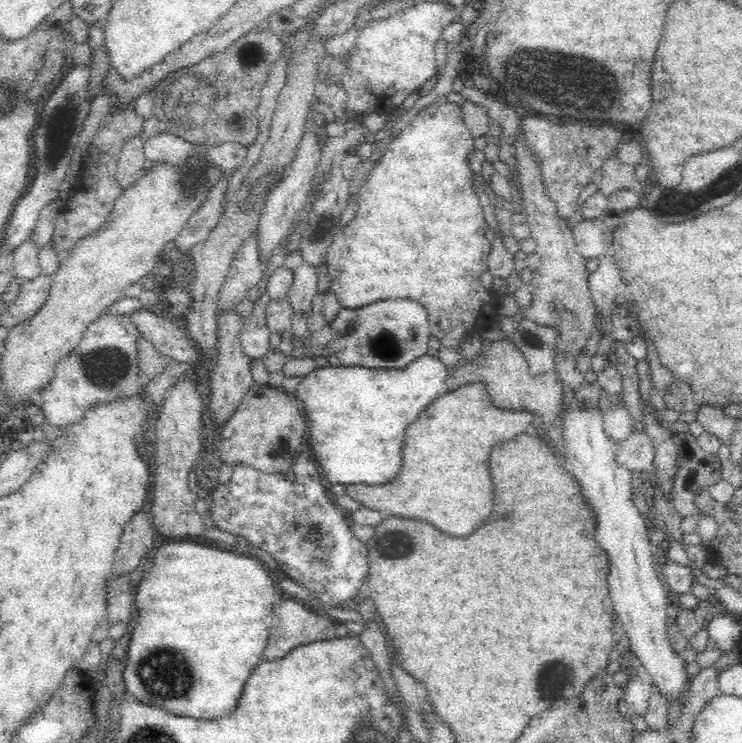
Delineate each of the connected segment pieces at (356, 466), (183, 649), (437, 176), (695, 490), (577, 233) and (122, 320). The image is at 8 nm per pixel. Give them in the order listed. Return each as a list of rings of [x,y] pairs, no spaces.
[[[424,355],[421,356],[420,359],[409,362],[404,366],[404,368],[366,368],[340,365],[332,366],[332,368],[313,369],[311,372],[308,372],[308,374],[299,379],[293,397],[295,397],[302,406],[306,431],[310,432],[310,439],[306,440],[305,449],[312,448],[309,455],[312,455],[315,462],[320,464],[318,469],[322,476],[326,477],[326,480],[328,480],[330,484],[366,484],[375,487],[388,484],[390,481],[394,480],[394,478],[400,474],[400,470],[402,470],[402,462],[404,462],[404,458],[402,458],[402,444],[404,444],[404,436],[406,436],[404,430],[406,430],[408,424],[410,424],[418,414],[420,414],[420,410],[422,410],[426,404],[444,392],[447,371],[448,367],[442,364],[438,357]]]
[[[187,541],[162,544],[154,549],[151,557],[154,565],[145,572],[140,583],[136,586],[136,594],[132,599],[135,616],[132,618],[134,628],[128,637],[129,646],[126,648],[126,668],[123,675],[126,689],[130,691],[130,694],[136,696],[137,700],[146,702],[150,706],[156,706],[161,710],[174,712],[178,716],[188,716],[188,718],[198,718],[198,720],[200,718],[214,720],[214,718],[228,716],[240,705],[244,686],[246,686],[252,670],[256,668],[256,664],[262,660],[262,652],[265,651],[268,644],[268,638],[270,638],[268,628],[273,622],[274,596],[276,596],[274,586],[278,588],[277,584],[272,584],[272,578],[275,577],[270,576],[271,573],[259,558],[251,557],[251,555],[244,554],[241,551],[235,554],[231,551]]]
[[[456,103],[430,104],[418,112],[402,128],[397,138],[384,151],[382,160],[378,160],[369,171],[366,186],[361,186],[355,197],[356,208],[354,220],[342,228],[341,232],[334,238],[331,245],[327,248],[327,266],[332,281],[331,292],[336,295],[342,308],[348,310],[378,302],[379,300],[408,298],[426,308],[426,322],[430,335],[436,337],[443,346],[455,348],[457,342],[471,335],[479,328],[497,326],[500,316],[495,311],[496,295],[480,284],[480,274],[488,271],[488,260],[491,254],[491,236],[488,230],[483,209],[480,207],[478,192],[473,185],[471,169],[468,165],[467,156],[474,150],[474,136],[468,130],[463,119],[462,109]]]
[[[687,432],[673,433],[674,442],[677,444],[678,449],[678,475],[676,481],[674,481],[674,502],[672,506],[679,512],[683,517],[686,516],[697,516],[697,508],[695,505],[695,498],[700,492],[708,491],[710,486],[714,486],[718,482],[723,480],[722,468],[720,460],[720,454],[716,452],[708,452],[703,449],[698,442],[696,436],[693,436]]]
[[[584,218],[573,227],[573,238],[578,251],[584,259],[596,258],[612,246],[611,231],[598,218]]]
[[[112,312],[102,313],[90,327],[84,332],[82,341],[55,369],[55,376],[52,382],[38,394],[38,402],[44,411],[47,424],[52,428],[67,427],[74,424],[82,411],[90,403],[96,401],[107,401],[114,397],[125,397],[134,394],[140,386],[137,375],[136,336],[139,330],[130,320],[129,315],[120,315]]]

